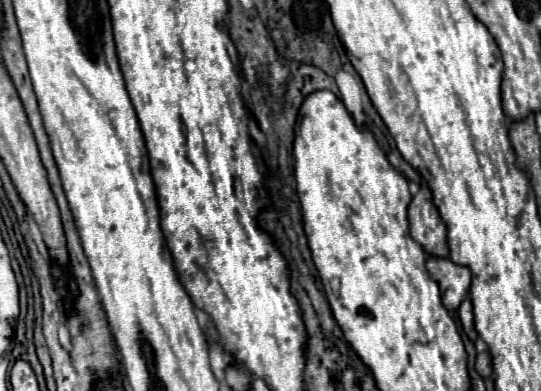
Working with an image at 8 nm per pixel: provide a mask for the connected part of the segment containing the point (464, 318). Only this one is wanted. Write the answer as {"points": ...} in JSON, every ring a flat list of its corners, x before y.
{"points":[[465,299,459,307,459,321,461,321,461,327,465,331,465,335,475,341,477,339,477,331,475,331,475,325,473,325,473,305,469,299]]}

